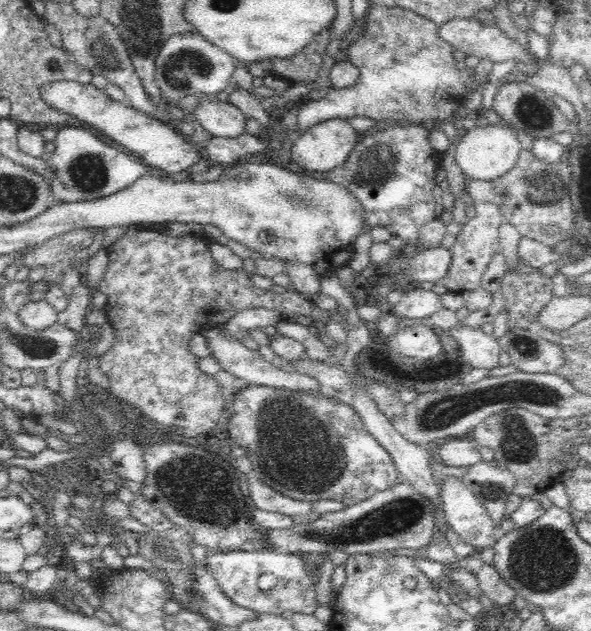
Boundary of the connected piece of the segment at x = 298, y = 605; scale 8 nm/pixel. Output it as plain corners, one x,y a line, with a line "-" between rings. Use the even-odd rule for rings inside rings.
259,548
254,551
218,552
208,554
205,564
228,599
256,613
281,615
285,611
292,611
292,613
313,614
317,608
315,592
317,573
311,570
311,567
306,566
299,554
-
264,573
274,575
277,581
276,585
266,592
260,591
257,582

